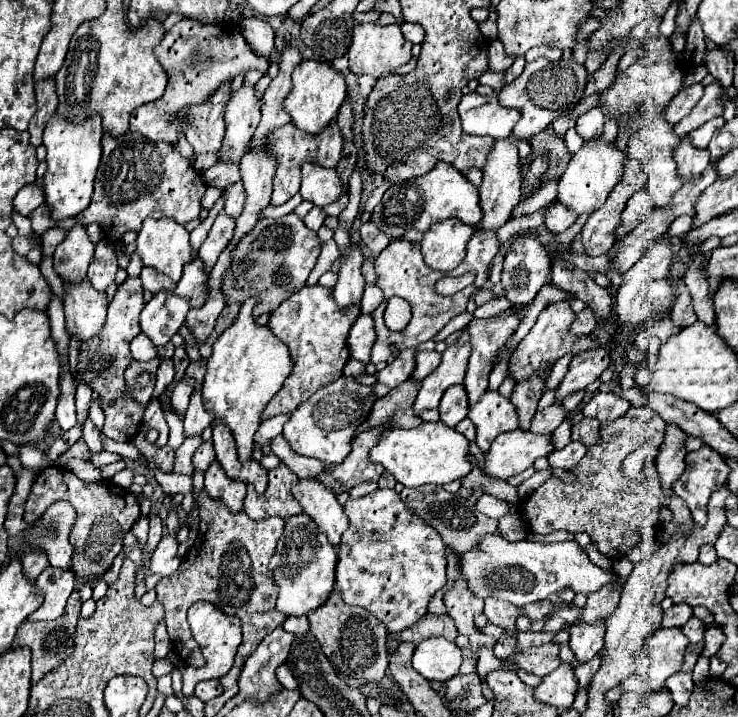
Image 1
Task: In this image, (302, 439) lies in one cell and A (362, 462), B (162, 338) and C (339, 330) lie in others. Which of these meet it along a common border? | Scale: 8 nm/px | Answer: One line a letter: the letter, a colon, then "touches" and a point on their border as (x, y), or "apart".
A: touches (346, 455)
B: apart
C: touches (315, 392)

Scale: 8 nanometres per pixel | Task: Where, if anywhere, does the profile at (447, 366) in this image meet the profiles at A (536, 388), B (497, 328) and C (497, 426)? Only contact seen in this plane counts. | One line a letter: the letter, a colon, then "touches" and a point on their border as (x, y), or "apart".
A: apart
B: touches (467, 363)
C: apart

